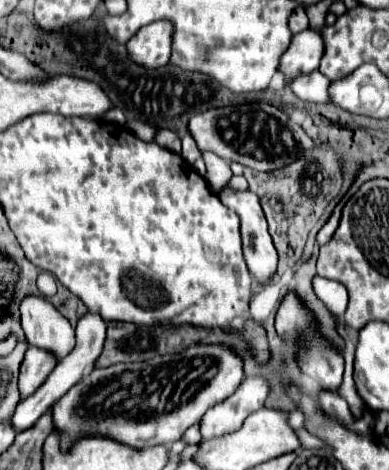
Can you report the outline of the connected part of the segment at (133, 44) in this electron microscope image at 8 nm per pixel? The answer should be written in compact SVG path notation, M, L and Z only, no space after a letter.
M165 21L145 25L127 41L129 61L145 69L159 69L167 65L171 55L171 25Z

